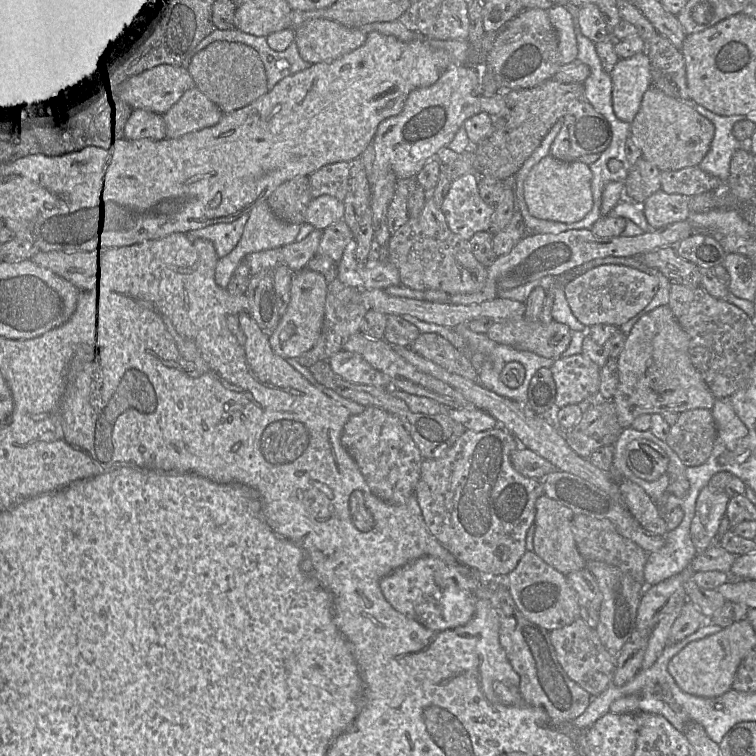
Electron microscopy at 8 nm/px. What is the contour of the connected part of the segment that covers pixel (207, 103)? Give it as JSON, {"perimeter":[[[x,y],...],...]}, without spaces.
{"perimeter":[[[194,87],[163,115],[166,139],[180,138],[188,133],[212,127],[222,116],[223,112],[219,107]]]}

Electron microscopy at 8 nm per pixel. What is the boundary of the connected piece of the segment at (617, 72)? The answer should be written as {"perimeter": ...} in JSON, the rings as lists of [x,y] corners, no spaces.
{"perimeter":[[[647,53],[619,59],[609,74],[613,111],[618,119],[630,124],[639,111],[643,94],[651,86],[652,66]]]}

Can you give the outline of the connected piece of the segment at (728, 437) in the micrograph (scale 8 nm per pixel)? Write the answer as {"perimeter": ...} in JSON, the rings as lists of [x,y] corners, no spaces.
{"perimeter":[[[730,398],[716,399],[711,413],[716,425],[717,436],[724,444],[737,442],[748,431],[730,403]]]}

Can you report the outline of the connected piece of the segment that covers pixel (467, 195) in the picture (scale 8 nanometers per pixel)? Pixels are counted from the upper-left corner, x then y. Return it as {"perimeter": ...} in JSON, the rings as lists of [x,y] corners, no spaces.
{"perimeter":[[[471,171],[452,180],[441,205],[450,230],[465,240],[481,231],[489,231],[495,207],[481,198],[478,175]]]}

